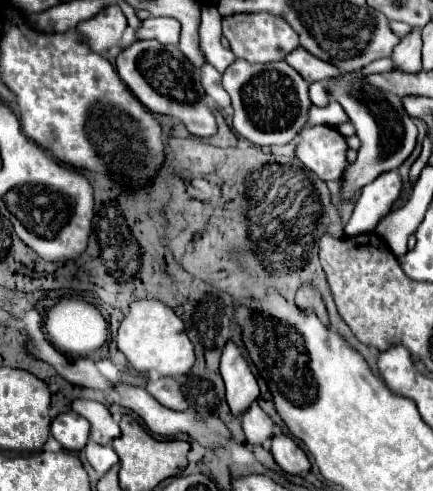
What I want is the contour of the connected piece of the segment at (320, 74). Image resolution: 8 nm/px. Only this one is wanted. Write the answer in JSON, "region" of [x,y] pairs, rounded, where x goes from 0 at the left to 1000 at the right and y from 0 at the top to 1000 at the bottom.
{"region":[[[688,98],[661,114],[661,126],[707,163],[707,167],[734,167],[734,163],[771,163],[785,159],[785,147],[771,143],[771,134],[758,134],[758,126],[744,126],[739,118],[716,114],[707,102]]]}

